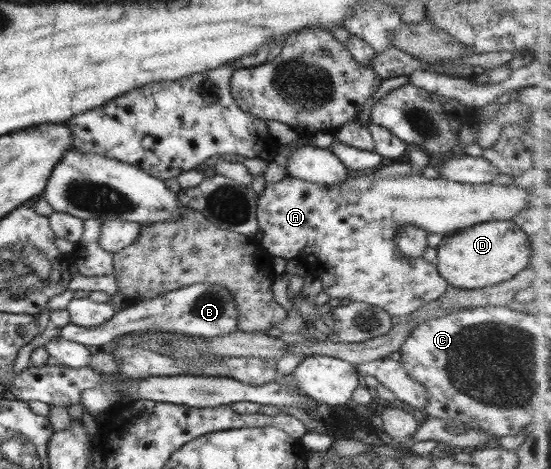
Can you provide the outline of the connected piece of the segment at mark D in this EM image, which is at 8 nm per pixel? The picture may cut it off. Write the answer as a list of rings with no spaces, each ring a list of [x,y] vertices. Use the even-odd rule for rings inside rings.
[[[512,221],[472,224],[447,237],[436,247],[436,271],[449,287],[480,289],[491,285],[505,287],[509,278],[523,278],[530,255],[528,236]]]

